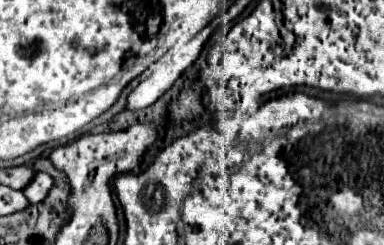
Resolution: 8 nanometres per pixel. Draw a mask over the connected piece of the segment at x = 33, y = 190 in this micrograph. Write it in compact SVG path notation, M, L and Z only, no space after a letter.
M36 172L36 178L32 178L32 182L22 192L32 204L36 204L36 202L42 202L46 198L50 188L52 188L52 178L44 172Z

